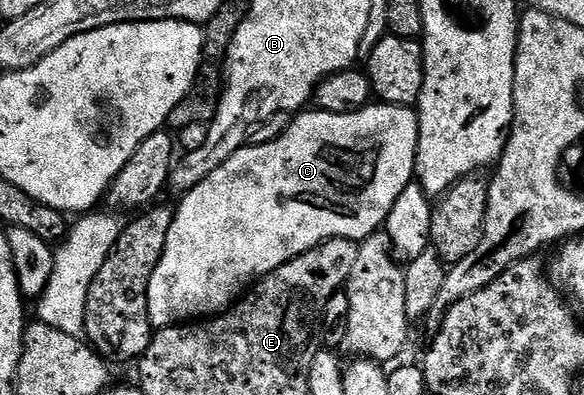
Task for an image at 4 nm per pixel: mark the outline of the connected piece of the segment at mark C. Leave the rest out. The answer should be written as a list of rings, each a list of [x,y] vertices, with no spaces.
[[[368,103],[351,113],[303,111],[277,138],[238,149],[209,179],[182,194],[159,265],[149,279],[152,330],[195,323],[226,313],[260,277],[334,237],[361,242],[386,226],[397,195],[413,183],[419,115],[405,105]]]

